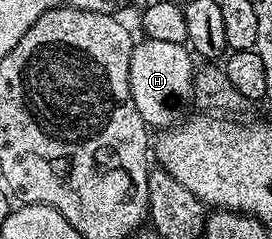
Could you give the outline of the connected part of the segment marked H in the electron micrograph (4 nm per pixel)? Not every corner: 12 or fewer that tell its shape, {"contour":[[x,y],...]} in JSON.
{"contour":[[142,37],[129,87],[146,126],[168,128],[193,92],[188,45]]}

